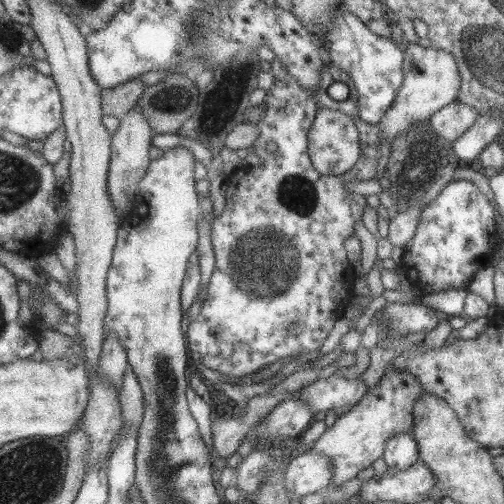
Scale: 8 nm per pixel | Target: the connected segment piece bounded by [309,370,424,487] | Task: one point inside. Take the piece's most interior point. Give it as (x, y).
(357, 438)

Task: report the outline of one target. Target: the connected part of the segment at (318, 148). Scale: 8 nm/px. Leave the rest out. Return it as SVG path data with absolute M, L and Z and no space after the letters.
M317 106L310 130L306 134L307 152L313 168L321 174L339 175L347 172L359 158L359 137L357 129L347 116L340 110L331 110Z

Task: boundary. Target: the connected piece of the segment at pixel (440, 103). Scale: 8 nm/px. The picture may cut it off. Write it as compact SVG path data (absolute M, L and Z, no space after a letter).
M408 41L403 52L402 74L403 80L395 98L391 100L391 106L383 114L383 118L377 122L380 128L379 136L386 138L387 142L423 119L428 119L447 104L454 104L457 92L459 92L459 70L453 59L453 55L447 51L437 50L431 46L421 47L418 43Z

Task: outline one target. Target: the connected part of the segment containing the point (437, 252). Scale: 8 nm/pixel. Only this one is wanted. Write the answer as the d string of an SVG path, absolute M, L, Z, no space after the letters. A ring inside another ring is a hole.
M449 181L422 209L415 234L405 243L401 264L406 279L422 296L447 290L463 290L475 272L487 266L498 251L493 206L473 182Z

